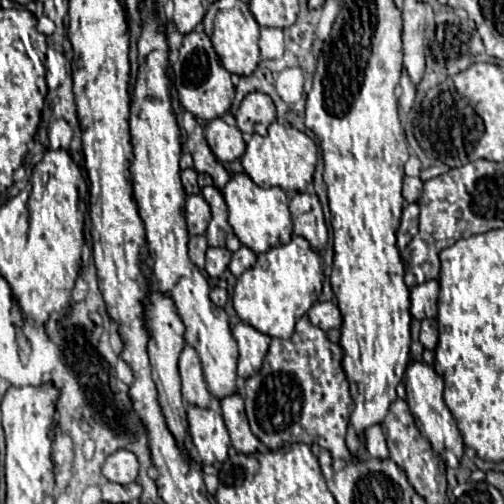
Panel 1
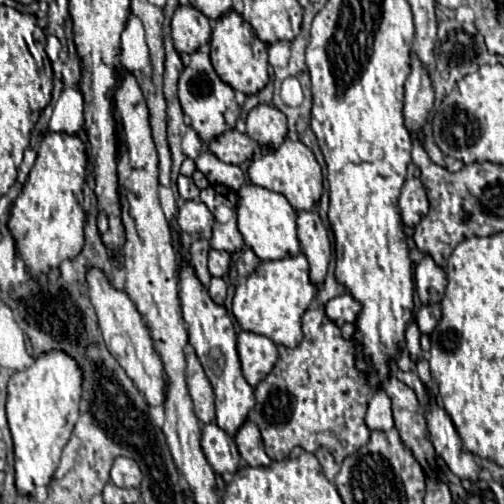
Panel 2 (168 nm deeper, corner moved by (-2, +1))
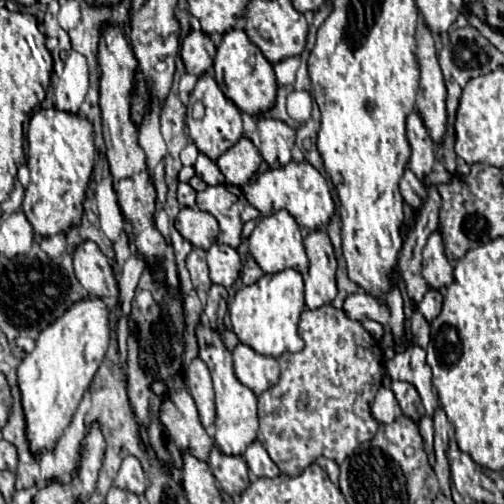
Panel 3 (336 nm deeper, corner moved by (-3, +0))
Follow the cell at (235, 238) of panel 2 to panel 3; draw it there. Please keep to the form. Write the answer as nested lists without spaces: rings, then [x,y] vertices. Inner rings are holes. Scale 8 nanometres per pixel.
[[[221,183],[207,187],[197,193],[197,207],[211,213],[219,223],[219,243],[225,243],[233,249],[241,243],[241,229],[247,221],[257,219],[261,213],[243,197],[243,191],[237,185]]]

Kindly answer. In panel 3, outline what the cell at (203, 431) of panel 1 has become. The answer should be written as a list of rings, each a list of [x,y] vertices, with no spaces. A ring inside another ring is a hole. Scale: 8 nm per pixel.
[[[217,445],[209,453],[209,467],[215,475],[217,485],[229,493],[231,497],[237,497],[247,485],[249,485],[249,469],[243,457],[239,455],[225,455]]]

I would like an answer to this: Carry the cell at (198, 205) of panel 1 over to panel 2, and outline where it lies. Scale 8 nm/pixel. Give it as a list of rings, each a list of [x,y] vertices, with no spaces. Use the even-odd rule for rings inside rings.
[[[186,200],[182,204],[182,208],[178,210],[178,228],[188,234],[192,240],[210,240],[212,236],[212,226],[214,226],[214,216],[212,212],[206,208],[206,204],[198,202],[198,200]]]

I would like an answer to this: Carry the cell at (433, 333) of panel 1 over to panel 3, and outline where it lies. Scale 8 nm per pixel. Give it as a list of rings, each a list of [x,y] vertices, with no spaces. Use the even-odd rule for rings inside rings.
[[[429,289],[429,291],[425,293],[425,297],[423,297],[423,301],[417,305],[419,313],[425,317],[427,323],[431,323],[431,321],[441,313],[441,301],[443,301],[441,293],[435,291],[435,289]]]

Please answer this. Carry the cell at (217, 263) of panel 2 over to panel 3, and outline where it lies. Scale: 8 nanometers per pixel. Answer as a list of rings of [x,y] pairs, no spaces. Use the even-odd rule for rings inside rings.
[[[215,243],[207,251],[207,263],[209,263],[209,275],[213,283],[219,283],[223,287],[231,287],[241,271],[241,259],[239,253],[229,247]]]

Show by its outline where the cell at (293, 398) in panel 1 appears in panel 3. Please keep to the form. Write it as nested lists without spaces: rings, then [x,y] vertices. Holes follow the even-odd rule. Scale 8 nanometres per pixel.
[[[333,305],[305,309],[299,321],[299,335],[305,339],[303,351],[283,353],[279,357],[279,381],[257,397],[257,439],[281,473],[291,477],[319,455],[341,463],[355,447],[375,437],[379,423],[371,415],[371,403],[385,377],[381,345],[359,321],[351,321]]]

